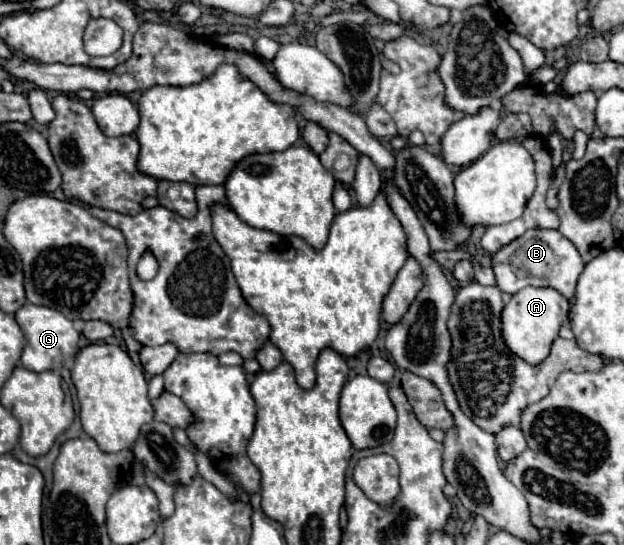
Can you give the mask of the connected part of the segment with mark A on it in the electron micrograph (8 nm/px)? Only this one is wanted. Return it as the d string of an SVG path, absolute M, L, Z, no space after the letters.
M525 287L523 291L515 293L511 301L503 307L503 339L507 347L521 359L527 359L527 363L541 363L549 355L549 347L559 335L559 327L567 319L567 313L569 301L563 295L559 295L559 291L551 287Z

